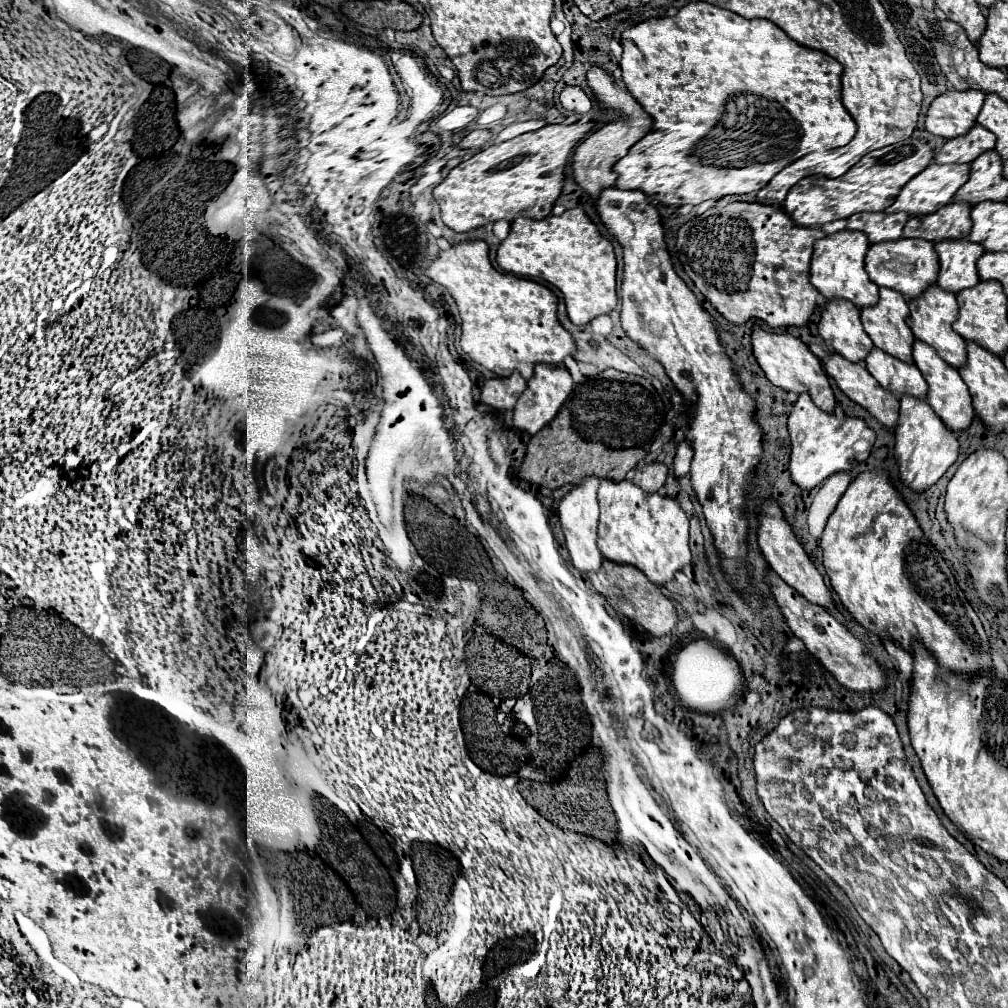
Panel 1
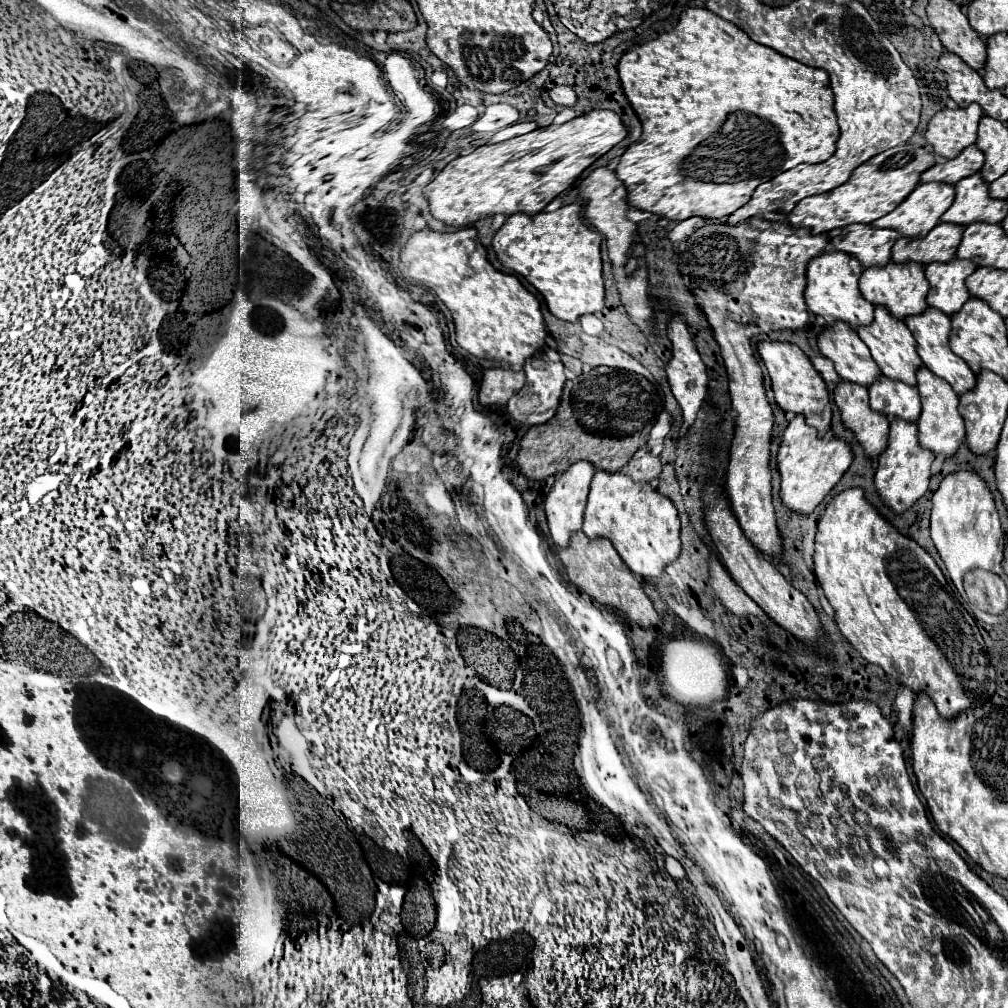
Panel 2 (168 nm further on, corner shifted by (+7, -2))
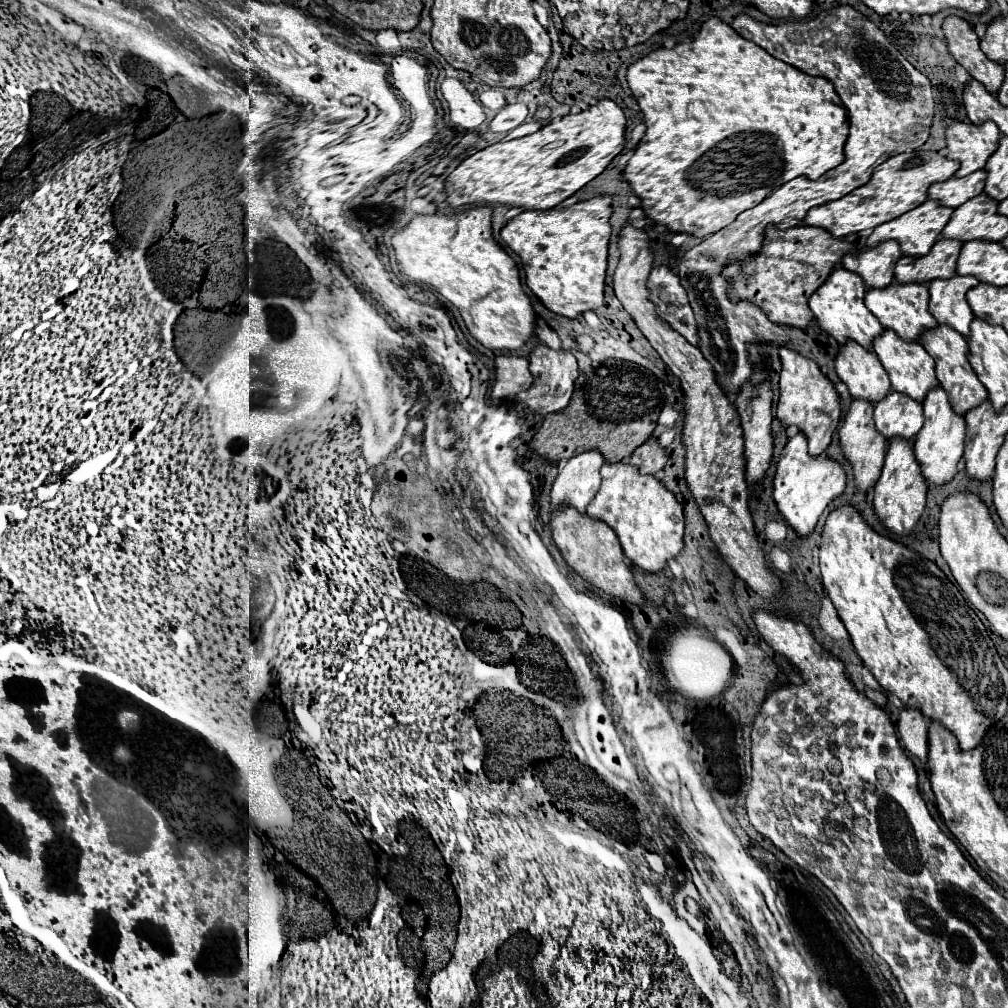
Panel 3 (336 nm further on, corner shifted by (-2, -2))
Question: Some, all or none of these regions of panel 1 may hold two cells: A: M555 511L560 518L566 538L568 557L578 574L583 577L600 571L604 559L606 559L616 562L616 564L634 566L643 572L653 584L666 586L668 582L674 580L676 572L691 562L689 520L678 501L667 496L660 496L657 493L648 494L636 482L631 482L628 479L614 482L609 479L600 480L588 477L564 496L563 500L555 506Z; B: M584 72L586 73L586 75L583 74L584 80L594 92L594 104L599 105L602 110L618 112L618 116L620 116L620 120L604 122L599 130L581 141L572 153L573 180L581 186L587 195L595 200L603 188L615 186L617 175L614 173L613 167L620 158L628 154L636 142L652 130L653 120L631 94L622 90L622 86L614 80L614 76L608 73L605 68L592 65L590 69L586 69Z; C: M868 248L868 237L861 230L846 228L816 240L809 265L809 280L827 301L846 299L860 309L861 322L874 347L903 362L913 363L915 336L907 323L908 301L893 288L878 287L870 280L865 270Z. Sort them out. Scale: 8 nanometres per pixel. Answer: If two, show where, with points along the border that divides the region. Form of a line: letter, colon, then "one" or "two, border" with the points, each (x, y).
A: two, border (600, 480), (596, 490), (598, 503), (596, 542), (604, 558)
B: one
C: two, border (879, 287), (876, 302), (860, 309)

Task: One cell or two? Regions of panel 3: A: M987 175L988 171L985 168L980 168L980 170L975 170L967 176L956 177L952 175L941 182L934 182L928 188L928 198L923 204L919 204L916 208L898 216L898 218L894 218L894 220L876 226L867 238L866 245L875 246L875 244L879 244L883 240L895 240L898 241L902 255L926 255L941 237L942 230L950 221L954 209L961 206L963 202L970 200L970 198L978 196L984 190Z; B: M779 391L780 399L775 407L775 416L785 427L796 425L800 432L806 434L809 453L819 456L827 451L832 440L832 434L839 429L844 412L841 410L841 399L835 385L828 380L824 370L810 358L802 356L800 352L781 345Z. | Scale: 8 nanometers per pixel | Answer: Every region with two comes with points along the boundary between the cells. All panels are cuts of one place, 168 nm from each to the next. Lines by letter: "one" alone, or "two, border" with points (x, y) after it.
A: two, border (928, 198), (933, 198), (942, 205), (947, 205), (953, 209)
B: one

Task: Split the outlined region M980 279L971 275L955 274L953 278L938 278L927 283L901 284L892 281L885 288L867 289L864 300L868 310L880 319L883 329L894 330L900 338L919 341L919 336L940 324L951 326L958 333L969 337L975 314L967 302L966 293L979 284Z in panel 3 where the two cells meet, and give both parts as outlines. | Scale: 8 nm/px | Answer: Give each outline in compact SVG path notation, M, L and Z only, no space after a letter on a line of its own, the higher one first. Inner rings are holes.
M957 273L953 278L938 278L928 283L929 309L938 325L946 324L965 337L969 337L975 314L970 309L966 293L979 282L980 279L975 276Z
M892 281L885 288L870 288L864 297L866 306L880 319L883 329L894 330L900 338L908 341L919 341L919 336L938 325L936 318L929 309L929 285L927 283L911 282L901 284Z

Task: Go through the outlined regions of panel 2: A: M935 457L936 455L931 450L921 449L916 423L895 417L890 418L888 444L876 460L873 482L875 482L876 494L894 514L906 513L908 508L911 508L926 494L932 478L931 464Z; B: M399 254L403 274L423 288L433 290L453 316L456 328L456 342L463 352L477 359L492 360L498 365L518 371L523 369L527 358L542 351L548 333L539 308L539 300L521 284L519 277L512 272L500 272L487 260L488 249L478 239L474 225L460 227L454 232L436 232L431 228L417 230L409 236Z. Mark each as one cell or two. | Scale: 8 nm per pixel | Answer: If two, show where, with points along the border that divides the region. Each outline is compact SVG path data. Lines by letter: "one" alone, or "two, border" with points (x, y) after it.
A: one
B: one

